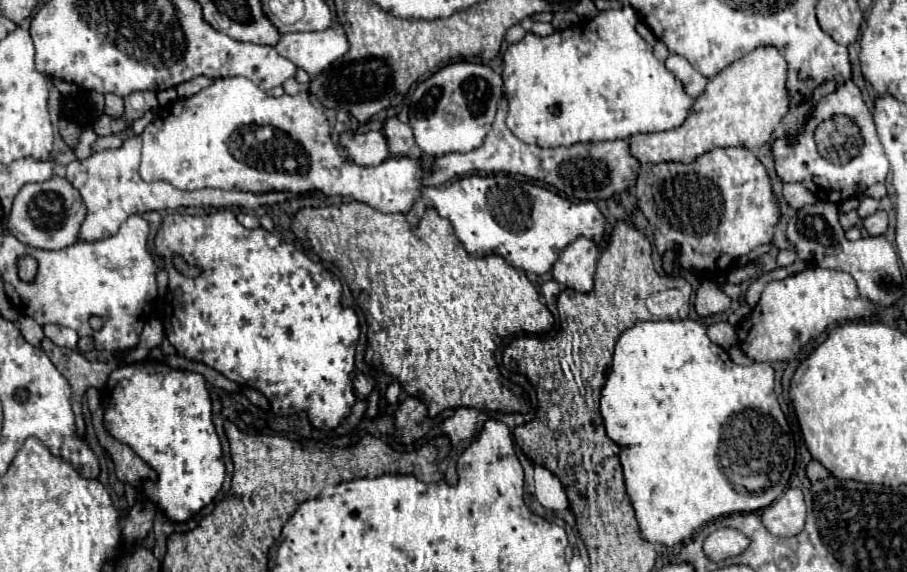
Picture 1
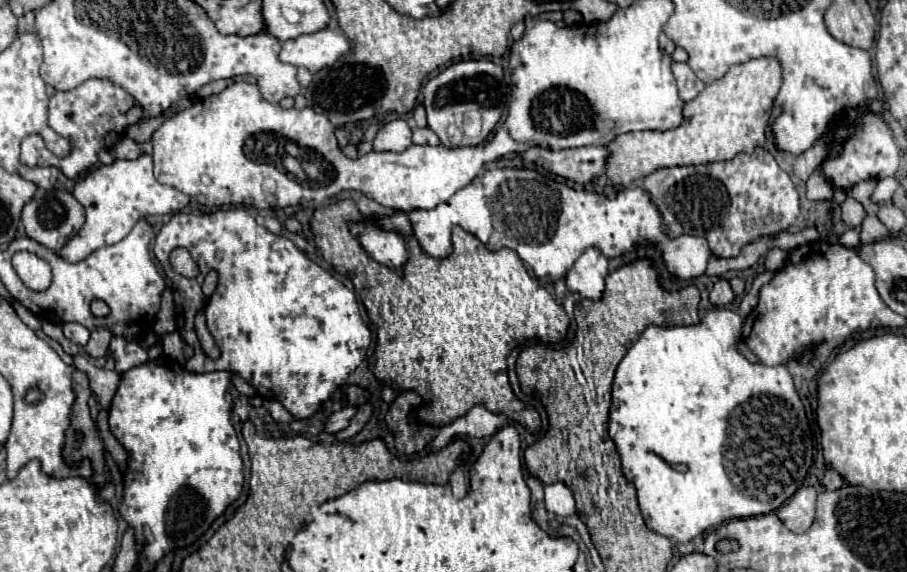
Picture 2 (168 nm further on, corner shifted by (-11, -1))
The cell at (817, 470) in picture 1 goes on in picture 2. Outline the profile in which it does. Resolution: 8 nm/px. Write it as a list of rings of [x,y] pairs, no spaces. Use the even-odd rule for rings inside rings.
[[[828,469],[826,475],[824,475],[824,479],[822,479],[822,485],[826,489],[836,489],[836,487],[842,487],[844,485],[844,479],[834,469]]]

